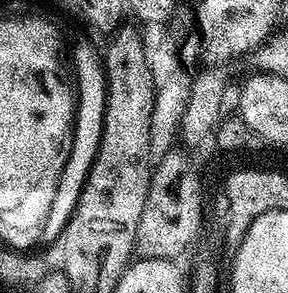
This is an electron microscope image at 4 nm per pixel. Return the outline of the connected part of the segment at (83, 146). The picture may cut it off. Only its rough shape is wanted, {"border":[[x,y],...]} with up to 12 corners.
{"border":[[73,48],[71,150],[43,220],[50,244],[76,208],[104,130],[102,53]]}

